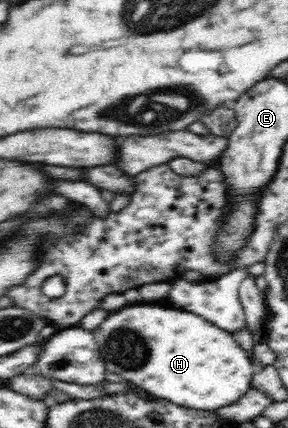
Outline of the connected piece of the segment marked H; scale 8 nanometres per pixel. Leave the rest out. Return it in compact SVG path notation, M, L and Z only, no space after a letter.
M127 305L122 313L118 311L110 315L91 333L98 345L107 373L116 374L123 380L134 383L138 389L154 397L166 399L188 409L214 412L220 407L236 403L250 390L250 381L256 371L248 352L234 340L230 332L218 329L202 317L186 311L164 309L154 305Z

